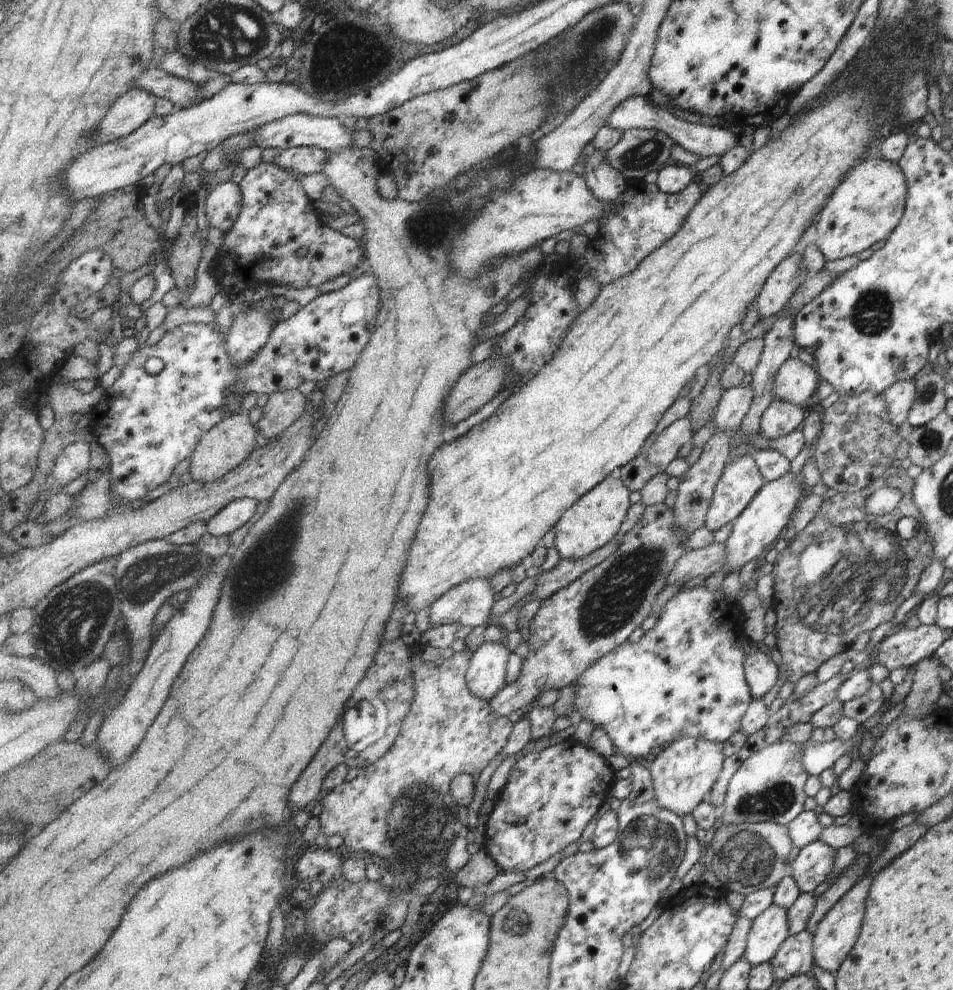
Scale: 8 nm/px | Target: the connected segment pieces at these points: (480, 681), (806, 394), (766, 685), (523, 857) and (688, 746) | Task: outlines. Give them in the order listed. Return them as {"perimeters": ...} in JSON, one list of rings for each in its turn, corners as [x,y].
{"perimeters":[[[[489,641],[482,643],[474,652],[466,680],[477,698],[490,701],[507,686],[509,654],[504,644]]],[[[790,356],[777,368],[771,382],[771,400],[788,402],[795,406],[806,407],[808,399],[819,383],[818,374],[812,367]]],[[[761,651],[747,654],[747,660],[743,662],[746,682],[750,687],[750,696],[753,700],[759,700],[775,684],[778,676],[778,667],[769,656]]],[[[571,738],[521,757],[509,772],[507,783],[499,792],[499,801],[486,822],[483,847],[503,872],[523,873],[543,864],[583,836],[589,822],[597,818],[597,812],[609,798],[615,776],[606,758]]],[[[689,736],[670,744],[648,766],[655,783],[655,800],[681,818],[692,814],[719,778],[723,758],[721,744],[707,742],[703,737]]]]}

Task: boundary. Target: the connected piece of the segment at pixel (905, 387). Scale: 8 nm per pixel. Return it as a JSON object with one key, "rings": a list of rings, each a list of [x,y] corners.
{"rings":[[[907,379],[891,384],[881,394],[881,400],[887,404],[887,417],[893,426],[899,426],[907,418],[907,413],[913,400],[915,400],[915,388],[913,379]]]}

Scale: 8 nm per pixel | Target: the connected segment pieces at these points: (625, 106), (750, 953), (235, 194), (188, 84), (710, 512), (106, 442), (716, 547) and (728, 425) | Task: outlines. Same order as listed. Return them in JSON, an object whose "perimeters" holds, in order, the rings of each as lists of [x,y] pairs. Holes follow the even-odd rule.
{"perimeters":[[[[632,96],[629,100],[625,100],[619,108],[615,108],[615,112],[611,114],[607,125],[621,130],[621,132],[629,129],[653,129],[665,132],[673,137],[676,144],[699,157],[723,156],[738,144],[738,135],[735,130],[728,131],[720,126],[709,127],[698,124],[686,115],[678,114],[676,111],[670,111],[666,106],[653,103],[649,96]]],[[[771,904],[751,921],[742,956],[751,967],[768,963],[788,935],[786,911]]],[[[223,182],[210,187],[205,202],[205,213],[211,227],[222,233],[233,228],[241,214],[243,195],[239,184]]],[[[151,65],[137,80],[135,88],[143,88],[155,97],[163,97],[171,100],[177,109],[191,108],[201,104],[199,96],[203,94],[201,84],[167,74],[157,66]]],[[[739,456],[739,458],[729,460],[724,465],[725,470],[723,470],[723,474],[720,474],[721,478],[719,477],[719,480],[713,487],[712,497],[704,516],[704,526],[711,532],[715,532],[721,526],[725,526],[727,522],[737,519],[751,503],[754,496],[761,490],[763,484],[766,484],[762,473],[757,474],[758,467],[756,464],[753,464],[753,460],[749,456]]],[[[368,269],[363,276],[351,279],[350,282],[341,289],[319,295],[307,305],[303,306],[292,317],[280,322],[275,327],[275,330],[272,331],[270,339],[267,341],[267,346],[253,358],[253,362],[245,362],[245,364],[241,364],[241,366],[235,366],[235,364],[233,364],[231,355],[227,352],[227,341],[225,342],[226,338],[223,338],[223,330],[214,322],[209,324],[182,324],[179,325],[179,328],[165,333],[163,338],[155,345],[141,345],[140,348],[134,352],[129,363],[122,368],[118,379],[100,396],[100,400],[95,405],[93,412],[89,415],[91,420],[89,429],[93,432],[95,441],[108,453],[110,458],[111,465],[109,467],[112,477],[112,487],[116,494],[115,500],[119,501],[122,506],[127,507],[129,503],[135,502],[135,500],[143,500],[145,496],[149,496],[149,492],[153,492],[155,488],[167,484],[167,482],[171,480],[175,468],[177,468],[185,458],[189,458],[194,454],[199,442],[201,442],[202,436],[230,415],[227,414],[227,410],[225,410],[227,404],[229,404],[229,402],[227,402],[229,396],[233,396],[233,394],[251,394],[251,392],[255,392],[255,394],[258,395],[271,395],[283,390],[297,389],[306,381],[323,385],[327,380],[333,378],[333,376],[352,370],[355,364],[358,363],[359,355],[371,342],[371,322],[377,318],[377,314],[379,314],[379,310],[381,310],[382,306],[383,302],[381,290],[379,290],[379,280],[377,280],[375,274]],[[149,358],[159,358],[159,360],[162,360],[164,367],[160,373],[151,375],[145,370],[145,364],[147,364]]],[[[712,542],[701,549],[693,549],[675,564],[671,576],[667,578],[667,585],[687,582],[697,576],[708,577],[719,572],[723,564],[725,564],[724,544]]],[[[751,384],[744,387],[739,385],[723,391],[712,414],[714,428],[719,432],[731,430],[733,433],[739,428],[739,422],[743,420],[751,402],[753,402]]]]}

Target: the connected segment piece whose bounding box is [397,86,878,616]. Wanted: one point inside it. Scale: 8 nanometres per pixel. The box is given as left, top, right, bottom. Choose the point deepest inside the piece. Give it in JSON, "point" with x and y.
{"point":[496,491]}

